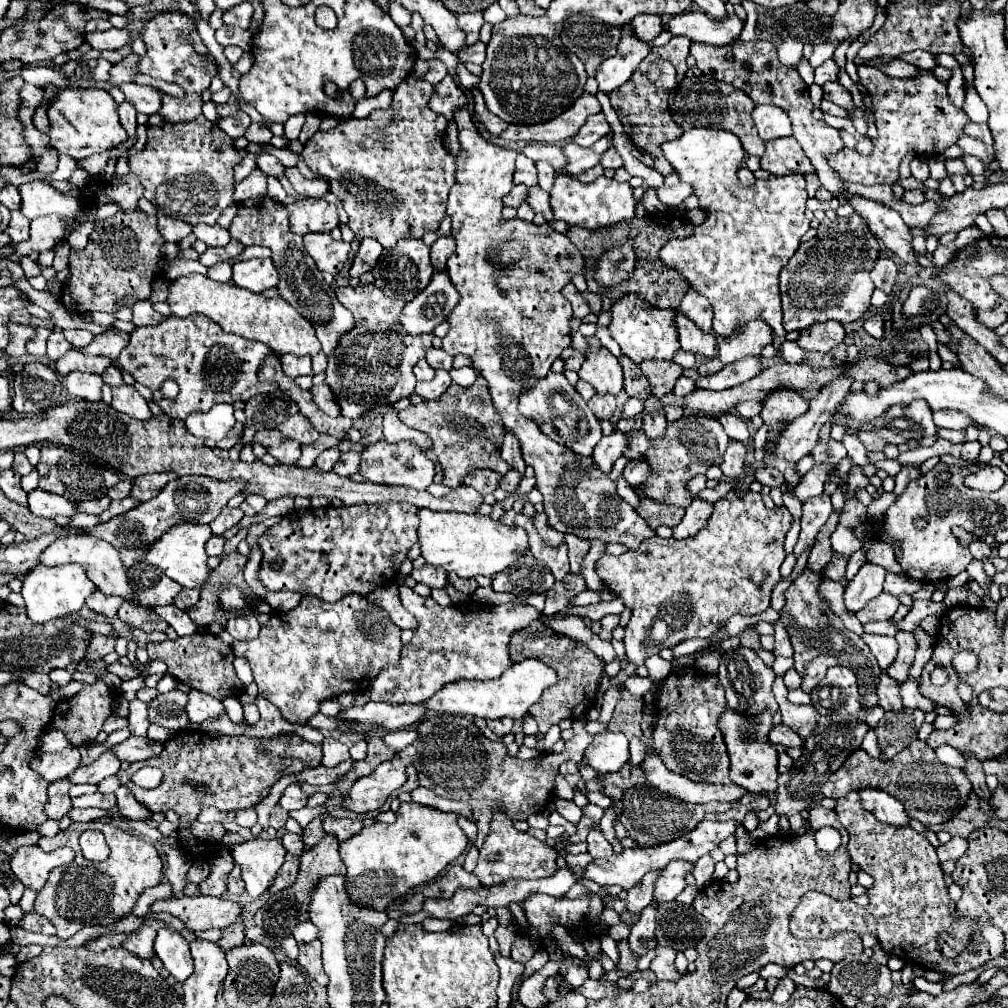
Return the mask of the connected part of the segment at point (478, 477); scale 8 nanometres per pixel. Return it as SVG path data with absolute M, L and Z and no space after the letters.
M475 469L465 477L463 483L475 487L481 495L487 495L487 493L493 493L499 487L499 481L501 481L499 473L487 471L487 469Z

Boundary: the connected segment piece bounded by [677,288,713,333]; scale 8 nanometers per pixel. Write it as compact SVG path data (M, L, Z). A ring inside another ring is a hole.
M690 288L687 295L683 297L677 311L687 315L703 333L711 333L711 319L713 319L711 303L693 288Z

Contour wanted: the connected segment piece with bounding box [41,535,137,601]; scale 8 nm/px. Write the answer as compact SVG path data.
M67 537L67 539L55 539L43 553L41 553L41 563L43 565L65 565L65 563L79 563L87 571L87 577L101 589L105 595L119 595L125 601L135 601L137 597L131 591L129 579L127 579L127 569L121 563L119 551L111 547L109 543L95 539L95 537Z

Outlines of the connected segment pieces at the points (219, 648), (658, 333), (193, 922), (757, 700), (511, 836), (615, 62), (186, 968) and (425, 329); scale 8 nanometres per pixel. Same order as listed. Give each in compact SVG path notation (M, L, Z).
M195 633L189 637L179 637L175 641L161 641L161 643L149 643L147 647L149 659L161 659L167 665L167 673L179 679L181 683L205 691L213 695L215 699L225 699L229 695L239 697L243 693L243 685L235 675L233 669L233 651L227 643L223 643L213 633Z
M623 295L613 301L613 319L611 319L611 335L619 343L623 355L627 355L633 363L641 363L645 359L667 359L671 361L673 355L679 351L677 331L675 331L675 309L657 309L651 313L647 309L649 301L639 295Z
M171 897L163 901L155 901L151 905L153 913L171 913L181 919L191 931L207 931L207 929L225 929L237 921L243 913L243 905L223 897Z
M737 647L737 649L731 649L731 651L723 651L717 677L719 677L721 685L725 687L727 705L731 705L735 711L739 711L743 715L759 715L767 707L771 709L771 713L775 713L779 709L777 701L775 701L775 697L771 693L771 685L775 681L775 673L773 673L773 669L769 665L765 665L757 657L757 653L753 649Z
M499 809L493 813L489 839L485 841L485 845L479 851L479 863L473 873L479 877L481 885L485 885L485 887L519 877L541 879L551 877L551 873L555 873L557 857L559 857L559 853L553 849L553 845L543 843L531 835L519 833L513 827L513 821Z
M623 27L621 31L623 31L623 37L619 43L617 55L605 59L595 77L599 83L599 91L603 93L611 93L613 89L619 89L651 51L651 47L641 39L637 39L627 27Z
M169 927L159 929L157 939L155 939L155 951L157 951L157 957L163 961L163 967L179 983L183 983L193 973L189 943L179 931L169 929Z
M435 273L431 283L409 303L405 303L399 321L409 335L431 333L453 307L459 303L459 293L445 273Z

